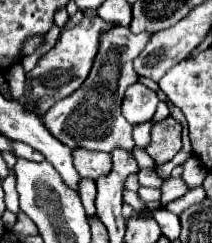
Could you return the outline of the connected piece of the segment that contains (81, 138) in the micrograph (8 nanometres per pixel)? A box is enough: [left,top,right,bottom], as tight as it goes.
[43,26,151,152]

